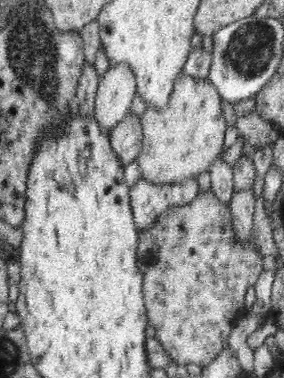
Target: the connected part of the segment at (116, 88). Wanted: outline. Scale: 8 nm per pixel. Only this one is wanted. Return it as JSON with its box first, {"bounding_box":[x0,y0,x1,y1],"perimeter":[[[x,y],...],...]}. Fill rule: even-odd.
{"bounding_box":[93,63,136,134],"perimeter":[[[125,63],[110,66],[99,79],[93,115],[109,134],[130,110],[136,90],[136,74]]]}

